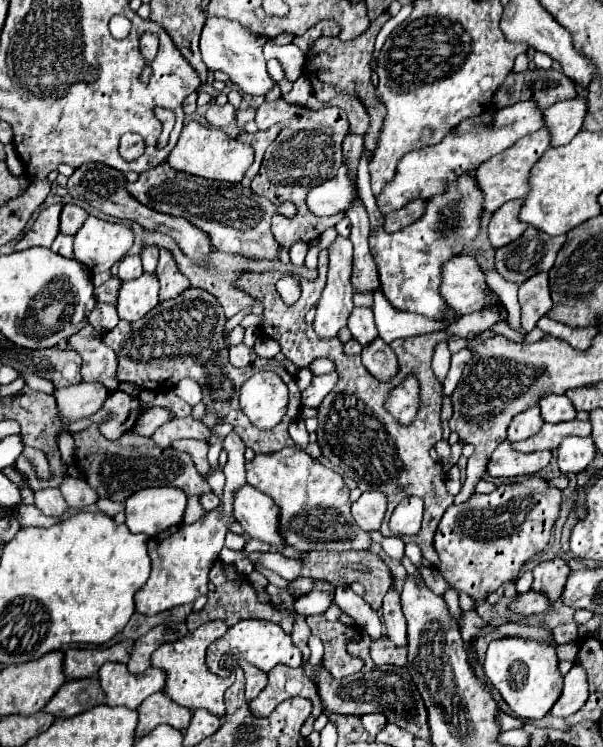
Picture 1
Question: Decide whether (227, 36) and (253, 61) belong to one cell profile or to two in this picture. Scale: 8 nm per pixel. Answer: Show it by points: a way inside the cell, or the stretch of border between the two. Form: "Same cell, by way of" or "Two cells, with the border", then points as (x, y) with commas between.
Same cell, by way of (240, 49)

